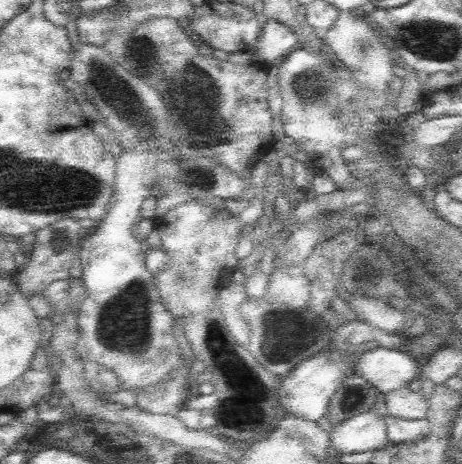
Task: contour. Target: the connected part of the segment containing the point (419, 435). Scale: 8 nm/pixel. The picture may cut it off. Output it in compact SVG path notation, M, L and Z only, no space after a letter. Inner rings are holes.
M384 417L386 421L386 433L390 445L412 445L412 443L424 443L424 439L430 439L430 421L428 419L398 419L398 417Z

